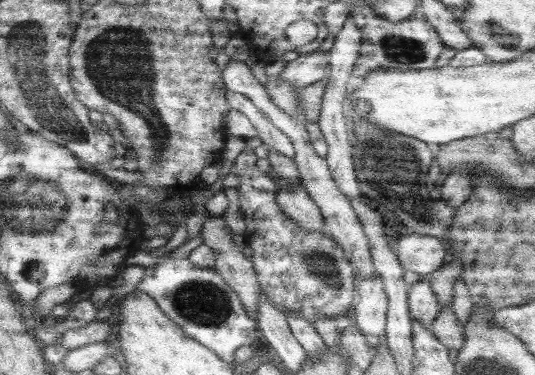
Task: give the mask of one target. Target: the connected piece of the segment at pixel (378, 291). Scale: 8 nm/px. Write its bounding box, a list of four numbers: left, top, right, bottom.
[353,271,388,351]

